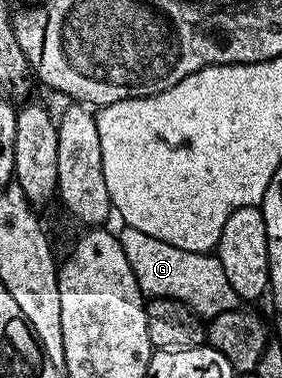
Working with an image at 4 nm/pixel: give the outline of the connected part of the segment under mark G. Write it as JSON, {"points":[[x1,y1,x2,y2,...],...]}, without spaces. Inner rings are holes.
{"points":[[124,226,122,230,118,232,119,244,125,249,129,269,133,269,133,277,137,277,144,296,176,299,186,303,200,317,220,315,240,306,240,297,229,285,222,263,214,254,189,253,177,249,177,245,165,245,165,241,157,241,157,237,141,233,141,229]]}

